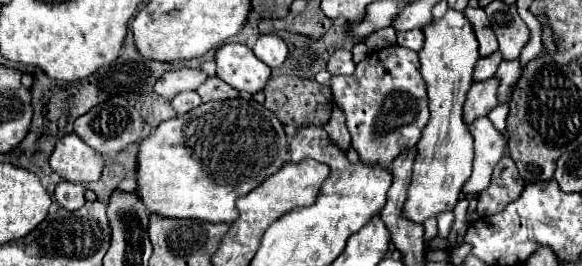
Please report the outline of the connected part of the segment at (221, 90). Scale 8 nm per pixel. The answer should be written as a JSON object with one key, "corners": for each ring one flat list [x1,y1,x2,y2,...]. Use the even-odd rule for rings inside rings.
{"corners":[[210,77,210,79,206,79,206,81,204,81,196,91,198,91,198,95,202,97,204,103,208,103,208,101,234,99,234,97,240,95,234,87,226,85,226,83,224,83,222,79,218,79,218,77]]}

